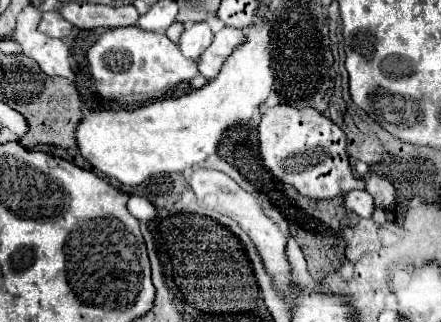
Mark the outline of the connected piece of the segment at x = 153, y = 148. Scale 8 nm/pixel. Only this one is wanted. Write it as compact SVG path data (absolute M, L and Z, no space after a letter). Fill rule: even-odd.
M269 17L257 19L257 23L253 23L251 29L247 31L245 45L241 45L225 61L221 73L211 83L207 83L205 87L197 91L191 91L177 99L155 101L135 111L91 111L83 115L75 133L79 153L103 175L115 177L123 185L139 185L151 175L175 173L175 171L183 171L187 167L203 163L211 153L217 151L223 131L237 123L249 123L255 109L269 97L269 93L273 93L273 71L269 73L271 69L269 67L271 65L269 31L271 31L271 19Z

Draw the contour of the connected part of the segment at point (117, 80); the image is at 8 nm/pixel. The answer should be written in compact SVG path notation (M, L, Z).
M119 27L103 33L87 51L87 61L97 93L103 99L111 99L123 105L151 101L163 89L199 75L197 63L193 59L187 59L169 37L137 27Z

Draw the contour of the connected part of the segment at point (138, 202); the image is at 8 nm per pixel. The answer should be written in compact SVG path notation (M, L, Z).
M131 195L129 201L129 211L139 219L139 221L151 221L155 219L155 207L145 199L145 197L139 197L139 195Z

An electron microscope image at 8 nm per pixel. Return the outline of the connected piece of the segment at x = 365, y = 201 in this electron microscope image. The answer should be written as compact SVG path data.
M351 191L345 195L345 207L349 211L355 211L359 217L367 219L373 215L375 211L375 205L373 205L373 199L367 191Z

